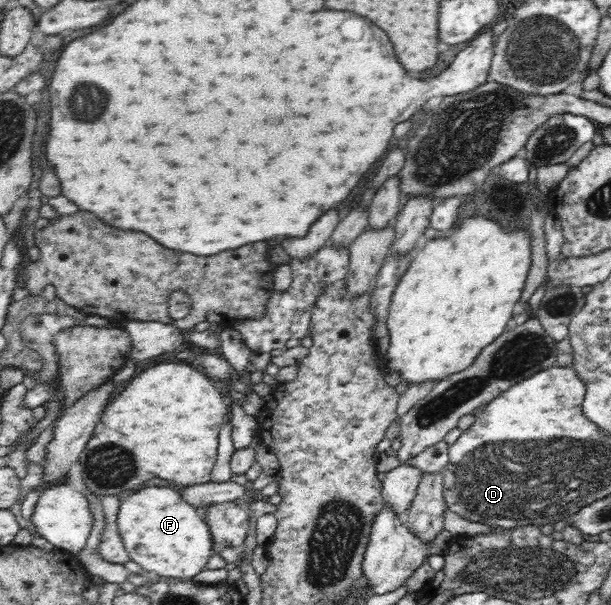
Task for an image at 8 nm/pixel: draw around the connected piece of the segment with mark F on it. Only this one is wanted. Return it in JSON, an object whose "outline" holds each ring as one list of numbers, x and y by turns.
{"outline":[[166,484,163,488,149,486,149,488,143,488,143,490,131,494,127,500,121,502,115,524,117,524,117,532,121,534,123,547,130,560,137,562,141,568,149,570,149,573,153,573,155,576,188,580,205,570,207,560,216,554,213,550,209,525,205,523,201,513,201,510,185,501,177,490]]}

